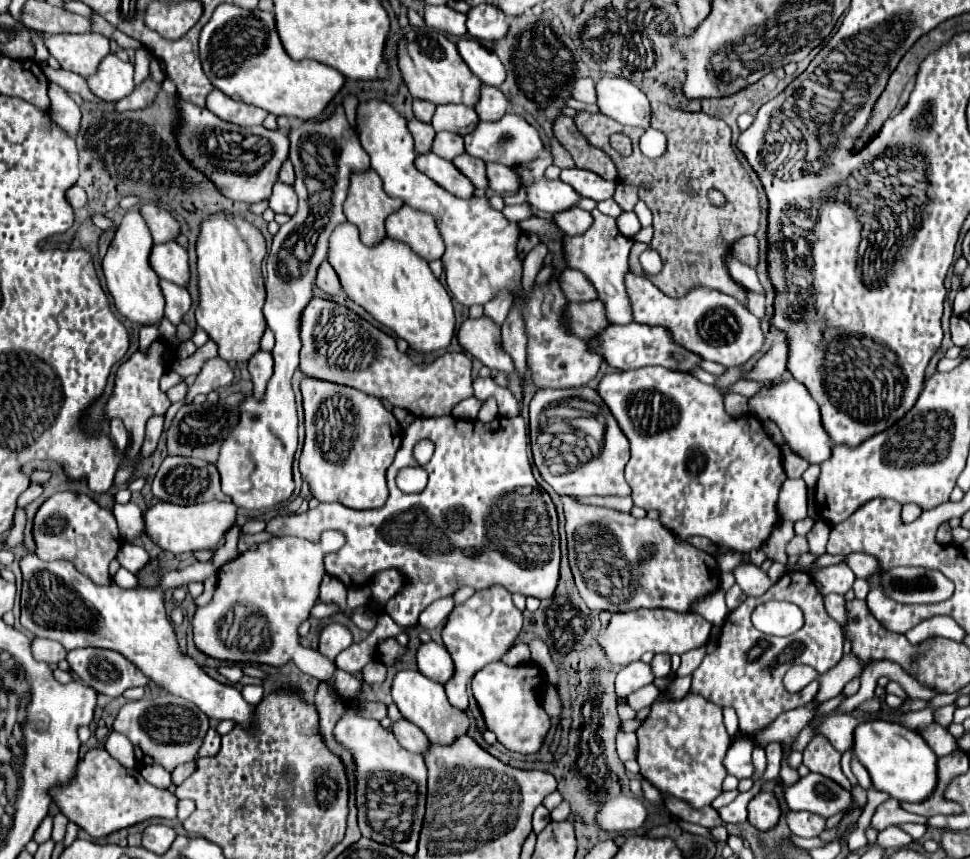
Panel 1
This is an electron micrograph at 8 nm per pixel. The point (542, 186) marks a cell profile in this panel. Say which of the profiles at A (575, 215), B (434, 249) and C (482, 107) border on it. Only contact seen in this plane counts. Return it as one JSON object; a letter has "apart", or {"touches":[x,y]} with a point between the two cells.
{"A":{"touches":[564,209]},"B":"apart","C":"apart"}

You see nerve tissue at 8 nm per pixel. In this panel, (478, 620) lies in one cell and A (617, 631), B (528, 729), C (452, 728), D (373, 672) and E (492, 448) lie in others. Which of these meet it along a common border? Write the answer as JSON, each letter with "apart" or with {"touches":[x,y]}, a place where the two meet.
{"A":"apart","B":{"touches":[484,666]},"C":{"touches":[449,702]},"D":"apart","E":{"touches":[493,586]}}

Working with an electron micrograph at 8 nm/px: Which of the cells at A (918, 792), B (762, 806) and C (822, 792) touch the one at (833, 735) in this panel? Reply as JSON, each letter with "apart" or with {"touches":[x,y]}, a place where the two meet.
{"A":{"touches":[855,728]},"B":"apart","C":"apart"}

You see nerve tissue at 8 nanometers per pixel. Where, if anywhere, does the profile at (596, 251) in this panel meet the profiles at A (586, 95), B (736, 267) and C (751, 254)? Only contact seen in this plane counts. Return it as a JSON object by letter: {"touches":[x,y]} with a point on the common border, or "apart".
{"A":"apart","B":"apart","C":"apart"}

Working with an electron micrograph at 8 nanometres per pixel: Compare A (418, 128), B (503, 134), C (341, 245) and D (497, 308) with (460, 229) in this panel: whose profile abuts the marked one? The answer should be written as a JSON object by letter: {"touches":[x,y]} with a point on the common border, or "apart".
{"A":{"touches":[412,138]},"B":"apart","C":{"touches":[450,294]},"D":{"touches":[499,291]}}

